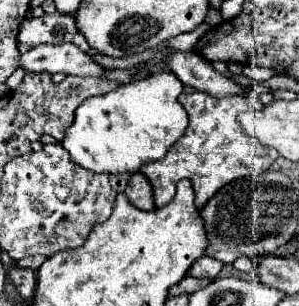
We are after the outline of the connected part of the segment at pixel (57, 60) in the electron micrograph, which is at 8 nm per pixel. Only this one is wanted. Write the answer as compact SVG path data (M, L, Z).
M73 43L63 45L39 45L19 57L19 65L25 73L67 73L67 75L91 75L101 77L103 67L91 61Z

